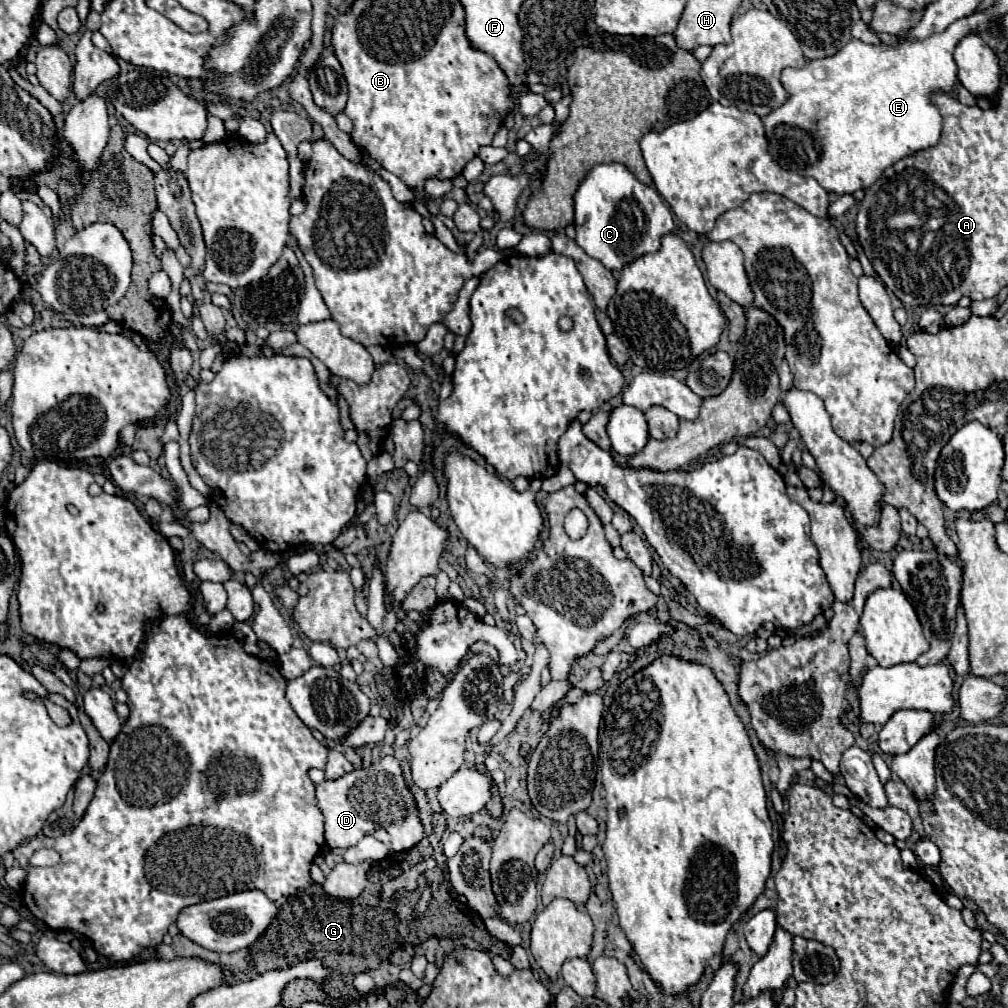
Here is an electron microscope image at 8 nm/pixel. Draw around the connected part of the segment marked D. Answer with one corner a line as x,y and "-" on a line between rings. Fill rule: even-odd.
390,754
374,762
370,768
352,770
338,780
326,780
316,786
316,798
326,818
326,844
330,848
356,846
366,834
372,834
380,826
390,834
394,852
408,850
426,836
418,806
406,786
400,760

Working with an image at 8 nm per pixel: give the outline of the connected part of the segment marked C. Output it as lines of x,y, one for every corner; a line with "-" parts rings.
624,164
594,166
574,196
574,226
578,246
598,258
608,270
622,270
636,258
656,252
660,238
674,230
672,210
664,204
654,186
638,182

